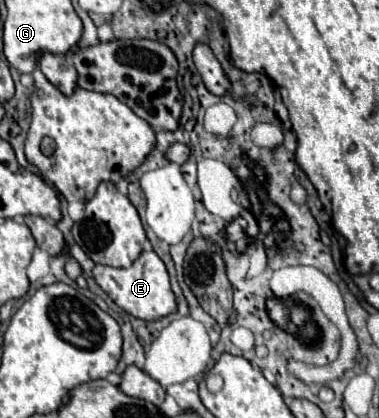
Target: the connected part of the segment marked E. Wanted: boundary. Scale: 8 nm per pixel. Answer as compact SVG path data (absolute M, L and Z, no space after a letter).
M144 251L132 267L128 269L114 269L108 265L96 265L92 271L96 283L104 289L104 293L128 315L134 315L144 321L156 321L176 311L176 295L170 289L168 271L162 259L154 251Z

